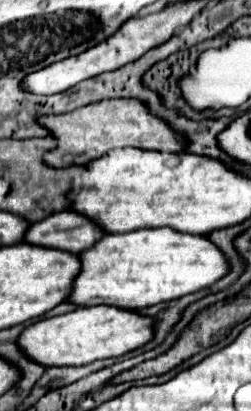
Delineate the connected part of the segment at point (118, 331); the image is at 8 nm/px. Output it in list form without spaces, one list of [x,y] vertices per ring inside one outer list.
[[[91,306],[77,308],[73,312],[39,320],[27,326],[17,346],[33,362],[49,366],[85,366],[95,360],[123,356],[153,338],[153,318],[141,316],[131,310],[121,310],[115,306]]]

